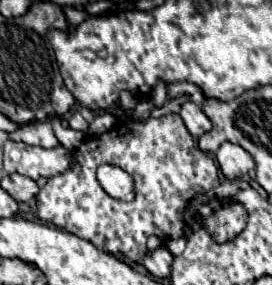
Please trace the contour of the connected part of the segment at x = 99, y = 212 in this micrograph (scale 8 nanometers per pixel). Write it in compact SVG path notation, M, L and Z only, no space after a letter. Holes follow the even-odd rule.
M164 115L144 121L118 121L110 131L100 137L86 135L84 143L76 149L76 165L48 183L36 195L36 215L44 223L52 223L64 231L92 241L106 253L124 253L132 261L142 261L146 253L148 235L156 233L160 239L180 237L190 227L194 209L190 203L200 193L200 211L204 227L212 237L222 243L236 237L246 225L246 211L240 205L222 205L214 211L212 203L202 207L202 197L218 187L218 169L196 145L196 139L184 127L180 115ZM104 163L116 165L126 171L134 181L134 199L122 201L110 197L96 179L96 169Z

